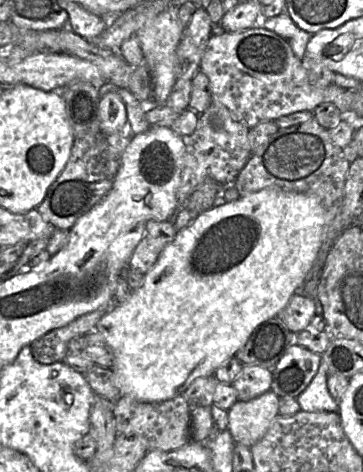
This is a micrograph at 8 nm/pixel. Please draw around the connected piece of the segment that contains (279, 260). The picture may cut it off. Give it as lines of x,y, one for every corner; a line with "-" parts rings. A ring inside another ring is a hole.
267,188
200,213
191,225
178,231
176,237
163,248
156,264
145,274
143,285
132,290
126,302
118,303
102,316
95,327
112,349
114,360
110,368
115,372
116,383
122,395
145,402
161,402
182,394
196,378
214,374
222,363
236,355
259,325
277,317
291,298
301,290
316,264
323,243
325,243
324,210
319,200
311,194

